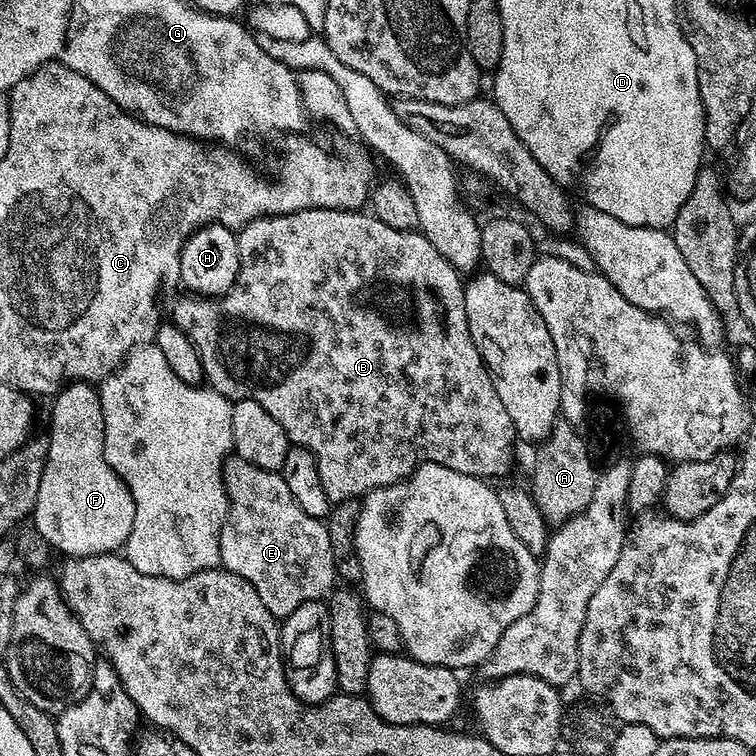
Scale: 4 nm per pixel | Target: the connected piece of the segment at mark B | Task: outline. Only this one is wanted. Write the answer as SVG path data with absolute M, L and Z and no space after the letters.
M303 208L290 214L281 216L263 216L254 222L250 222L244 228L239 229L236 237L238 242L238 254L240 255L240 269L238 278L230 290L221 296L198 296L195 294L183 294L172 304L172 320L178 327L184 331L184 336L190 343L196 347L196 356L200 359L200 368L204 371L207 387L213 388L218 394L222 394L227 400L233 402L237 400L253 400L286 430L289 441L297 448L308 448L310 454L318 462L318 478L322 478L322 490L326 490L326 498L333 505L338 505L343 500L356 500L373 492L376 488L390 486L409 476L418 466L423 464L437 464L438 466L450 466L450 470L458 470L458 474L467 476L478 476L481 478L493 478L492 476L504 476L512 468L512 451L518 445L518 437L514 430L514 422L510 422L510 414L506 414L506 406L502 406L502 398L498 398L498 390L494 390L492 375L488 372L488 367L484 364L484 359L478 354L478 346L474 346L474 338L470 338L470 326L466 322L466 306L464 305L464 284L462 283L461 273L456 268L434 250L432 243L424 237L423 232L419 230L404 231L386 226L385 222L380 222L378 217L369 214L364 210L349 210L346 208Z

